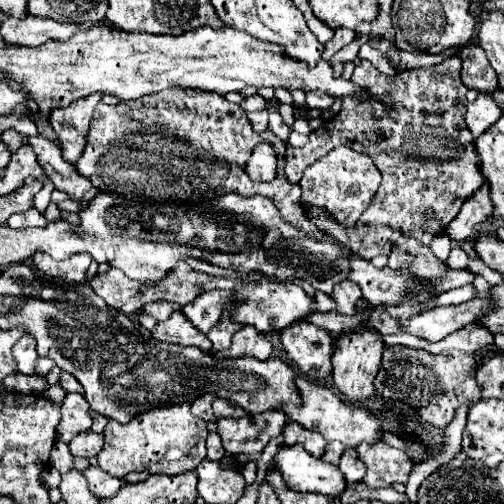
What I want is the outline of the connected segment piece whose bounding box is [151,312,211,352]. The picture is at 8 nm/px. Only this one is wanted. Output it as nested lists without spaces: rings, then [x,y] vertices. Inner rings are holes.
[[[175,312],[165,322],[157,322],[151,334],[155,340],[161,340],[161,342],[171,342],[179,346],[197,346],[203,352],[211,350],[211,340],[199,328],[195,328],[183,312]]]

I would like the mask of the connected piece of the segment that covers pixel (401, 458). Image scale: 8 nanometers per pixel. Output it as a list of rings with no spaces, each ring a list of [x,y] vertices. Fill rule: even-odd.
[[[385,442],[379,446],[361,444],[357,452],[361,462],[367,466],[367,474],[363,482],[371,490],[391,488],[395,482],[407,484],[407,478],[415,466],[403,450],[397,450]]]

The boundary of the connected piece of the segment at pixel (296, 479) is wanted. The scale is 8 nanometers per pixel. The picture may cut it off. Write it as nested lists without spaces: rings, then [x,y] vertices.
[[[301,444],[281,446],[273,458],[273,464],[281,472],[285,484],[293,490],[317,492],[325,496],[337,496],[345,490],[341,470],[311,456],[305,448],[301,448]]]

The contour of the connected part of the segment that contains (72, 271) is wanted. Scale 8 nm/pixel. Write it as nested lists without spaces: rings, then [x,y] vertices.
[[[37,252],[33,256],[33,266],[41,272],[45,272],[47,276],[53,276],[57,280],[65,280],[69,284],[81,284],[85,282],[85,272],[89,268],[89,264],[93,262],[93,258],[89,254],[77,254],[73,258],[67,258],[67,260],[53,260],[51,256],[43,254],[43,252]]]

